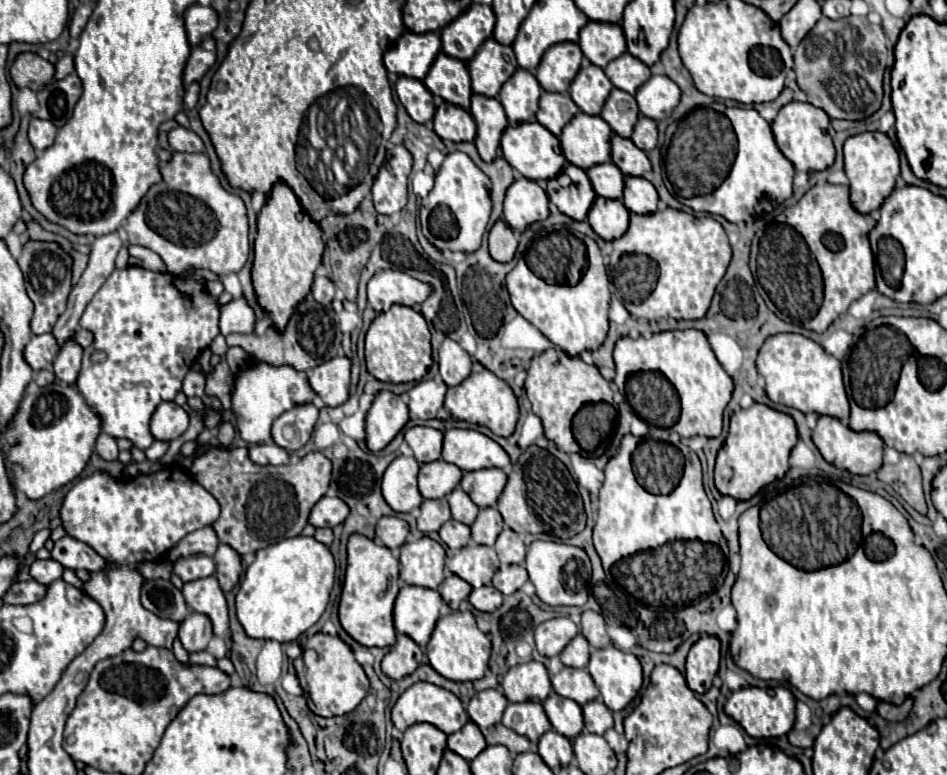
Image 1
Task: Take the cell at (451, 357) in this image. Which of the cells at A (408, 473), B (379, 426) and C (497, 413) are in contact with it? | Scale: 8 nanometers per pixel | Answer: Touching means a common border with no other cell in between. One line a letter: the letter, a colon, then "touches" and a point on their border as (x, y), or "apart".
A: apart
B: apart
C: touches (465, 378)

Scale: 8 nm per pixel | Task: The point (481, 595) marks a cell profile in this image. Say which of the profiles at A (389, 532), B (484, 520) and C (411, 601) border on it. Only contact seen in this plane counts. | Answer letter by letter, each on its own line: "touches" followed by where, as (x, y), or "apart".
A: apart
B: apart
C: apart

